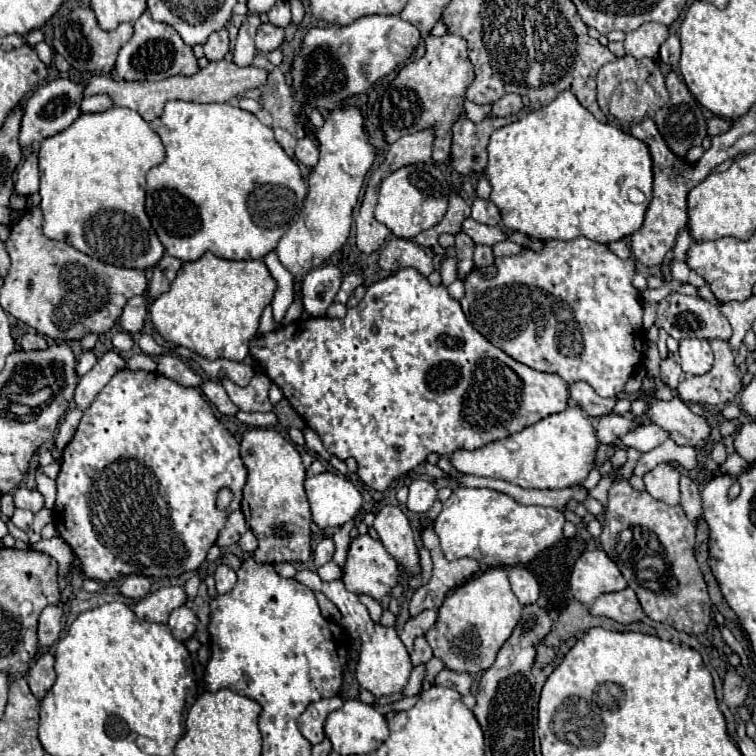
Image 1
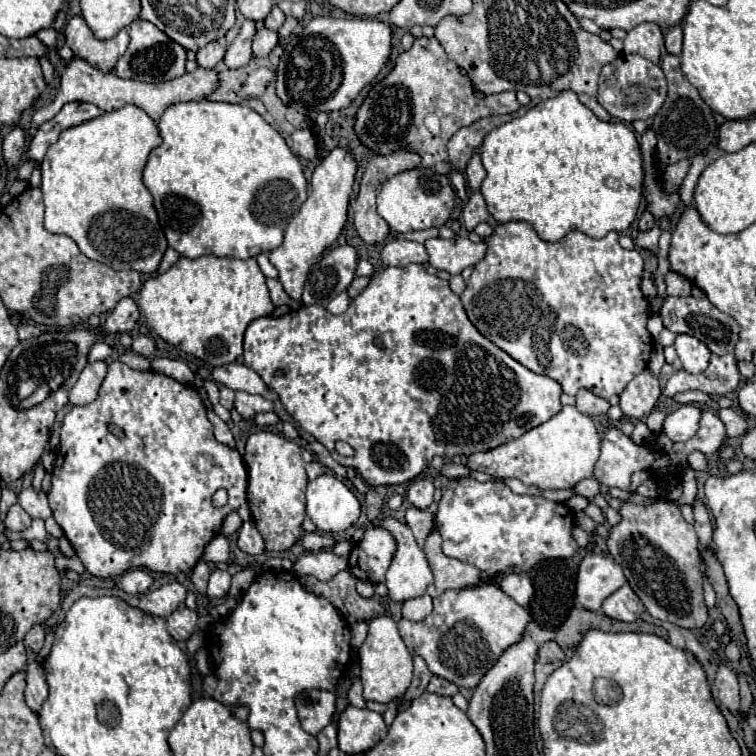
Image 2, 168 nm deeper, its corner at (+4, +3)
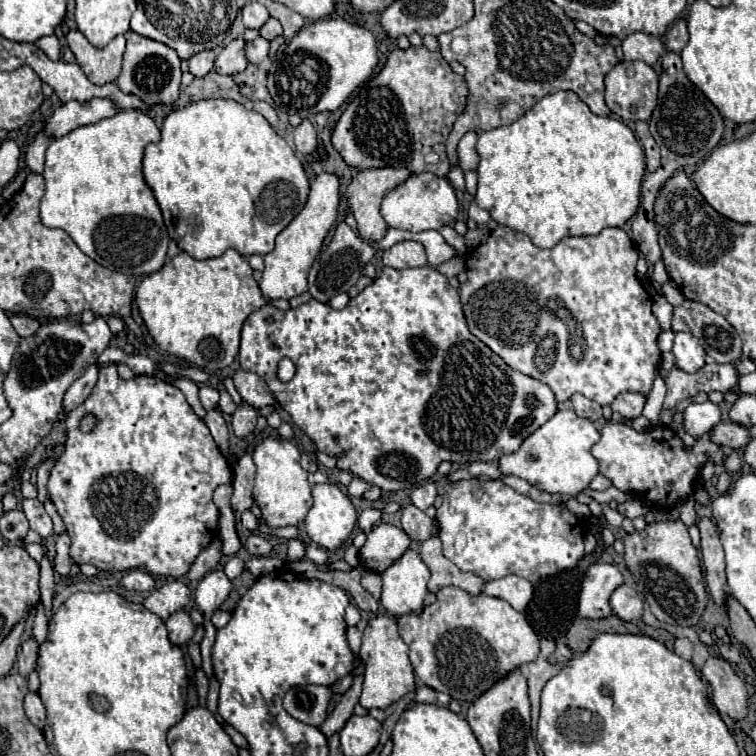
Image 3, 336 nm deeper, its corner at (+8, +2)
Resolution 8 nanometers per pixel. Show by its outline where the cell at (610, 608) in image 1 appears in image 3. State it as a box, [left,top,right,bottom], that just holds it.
[610,583,644,621]

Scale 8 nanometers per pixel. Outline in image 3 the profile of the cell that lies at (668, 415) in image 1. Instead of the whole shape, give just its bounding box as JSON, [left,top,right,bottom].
[712,423,750,449]

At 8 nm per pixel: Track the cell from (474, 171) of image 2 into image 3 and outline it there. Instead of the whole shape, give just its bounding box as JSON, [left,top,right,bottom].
[458,131,478,171]

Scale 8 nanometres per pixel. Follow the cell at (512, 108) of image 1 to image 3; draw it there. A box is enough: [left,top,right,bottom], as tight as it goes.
[332,45,468,177]

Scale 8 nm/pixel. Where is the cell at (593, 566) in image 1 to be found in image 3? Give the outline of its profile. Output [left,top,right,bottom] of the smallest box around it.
[578,563,624,619]

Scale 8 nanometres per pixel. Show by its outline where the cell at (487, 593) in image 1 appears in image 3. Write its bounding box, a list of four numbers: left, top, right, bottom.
[398,587,540,701]

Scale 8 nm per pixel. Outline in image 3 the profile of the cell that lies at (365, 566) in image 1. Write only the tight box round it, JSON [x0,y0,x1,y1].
[360,525,412,573]

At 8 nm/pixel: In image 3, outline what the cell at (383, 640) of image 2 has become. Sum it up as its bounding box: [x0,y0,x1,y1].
[360,615,416,709]

